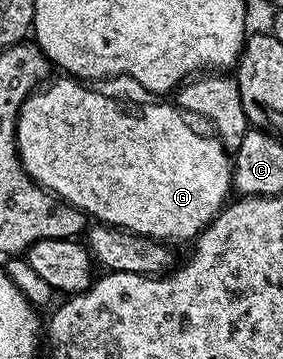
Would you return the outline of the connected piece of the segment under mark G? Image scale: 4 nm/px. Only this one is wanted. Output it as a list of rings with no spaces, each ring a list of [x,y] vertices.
[[[72,76],[60,77],[57,79],[54,77],[48,84],[34,90],[26,102],[21,105],[21,111],[17,117],[17,151],[26,172],[46,192],[56,194],[62,202],[68,202],[70,206],[79,208],[90,219],[96,220],[98,223],[117,226],[121,230],[130,230],[132,234],[156,238],[158,242],[166,244],[178,244],[177,242],[185,242],[188,238],[189,241],[196,239],[197,235],[217,217],[233,190],[233,163],[230,151],[226,150],[216,137],[210,136],[208,133],[206,133],[207,135],[200,134],[184,118],[186,115],[176,105],[168,106],[165,100],[149,100],[153,102],[141,102],[138,106],[124,106],[123,103],[116,102],[111,95],[104,94],[101,90],[92,90],[89,87],[92,85],[86,84],[84,81]]]

